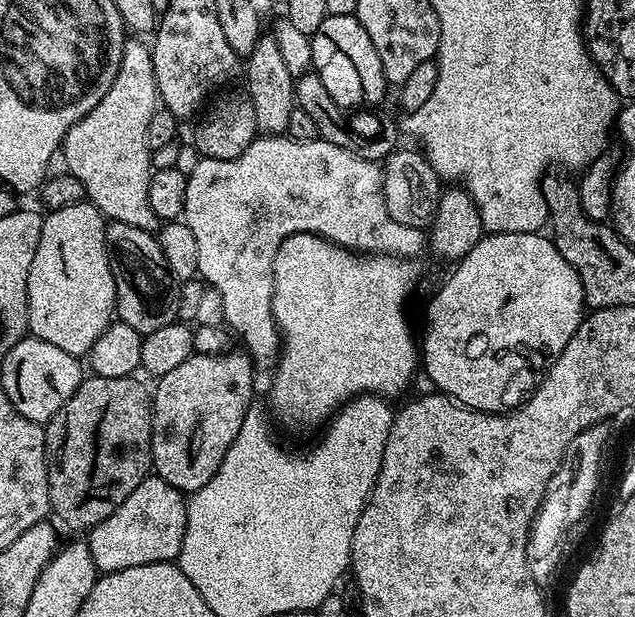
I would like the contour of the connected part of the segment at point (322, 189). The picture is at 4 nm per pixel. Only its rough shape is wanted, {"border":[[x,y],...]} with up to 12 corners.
{"border":[[264,134],[201,158],[182,219],[257,369],[282,351],[274,254],[309,232],[415,258],[381,165]]}

